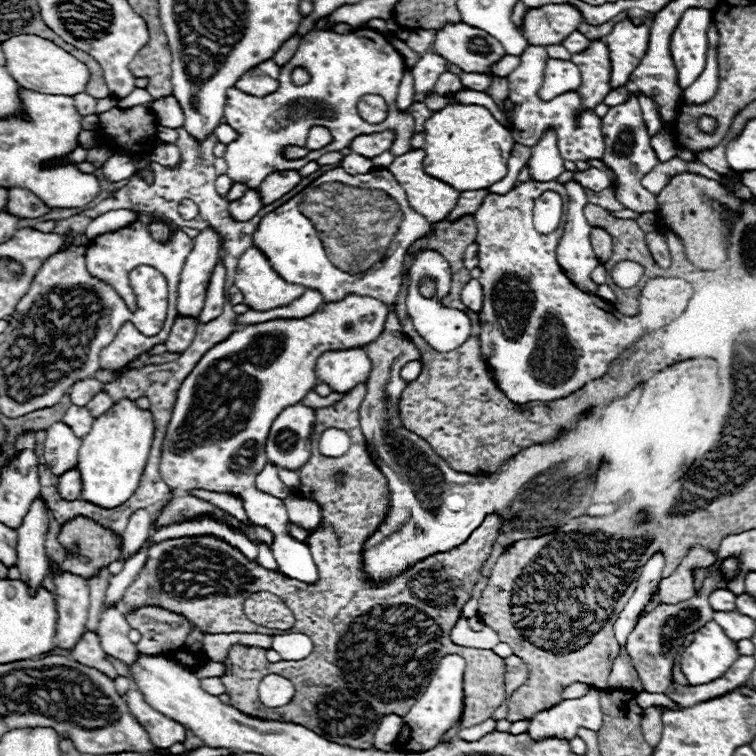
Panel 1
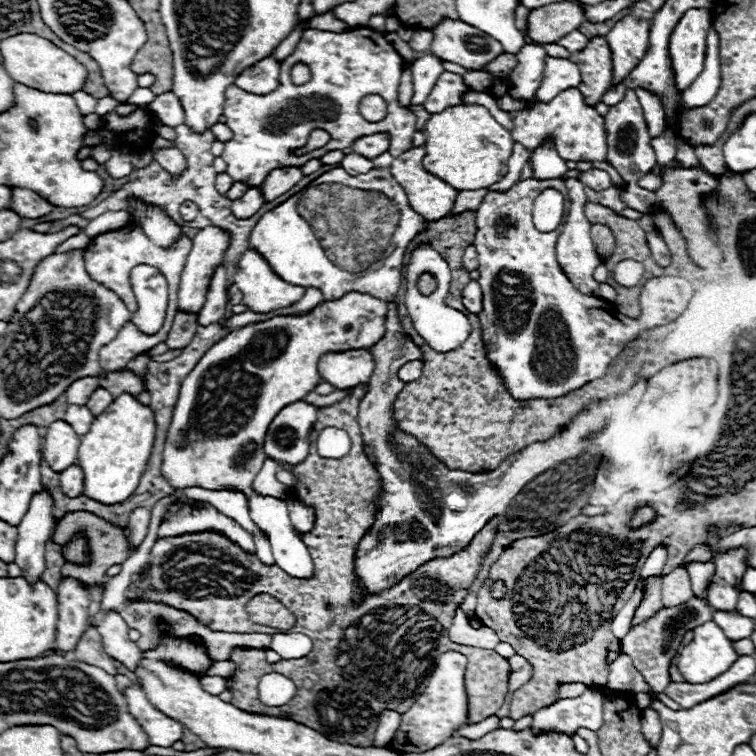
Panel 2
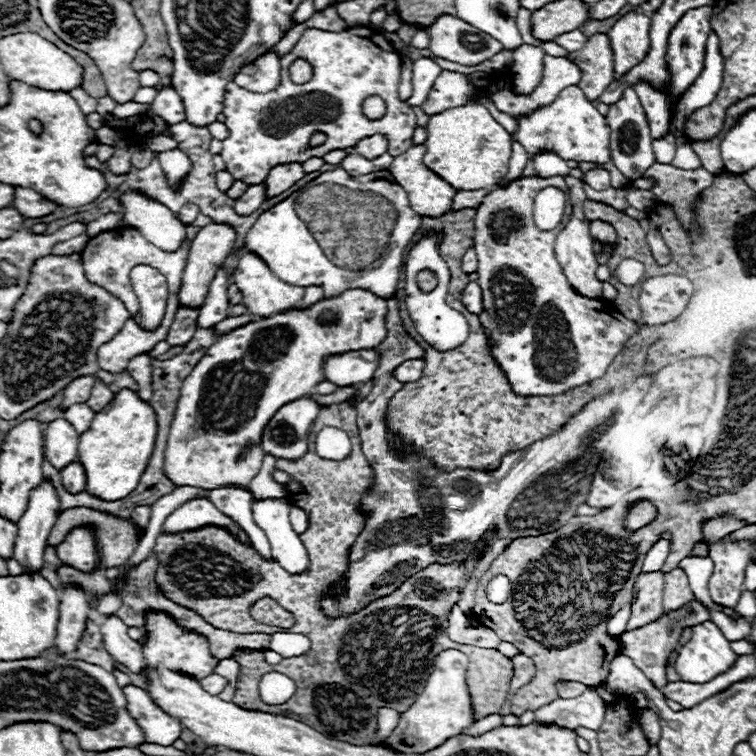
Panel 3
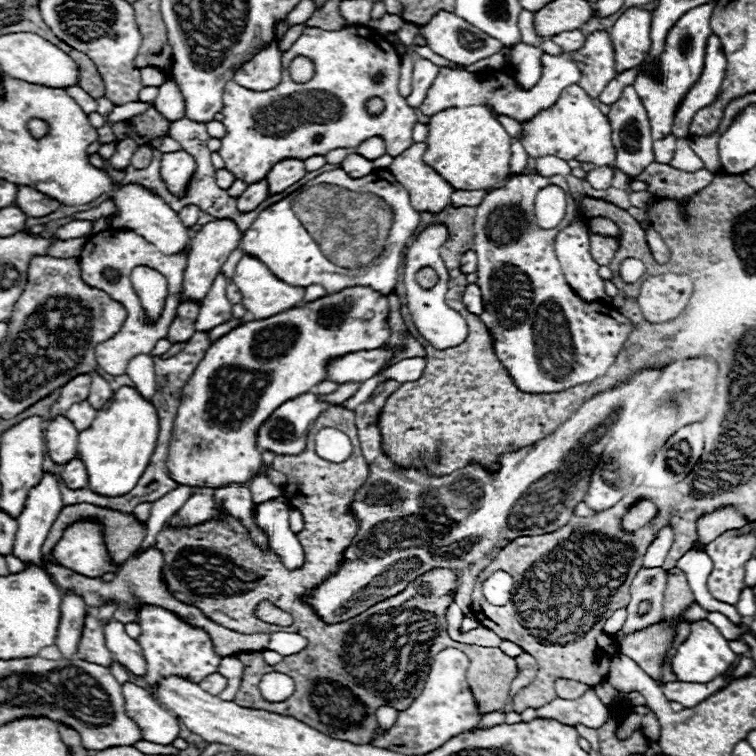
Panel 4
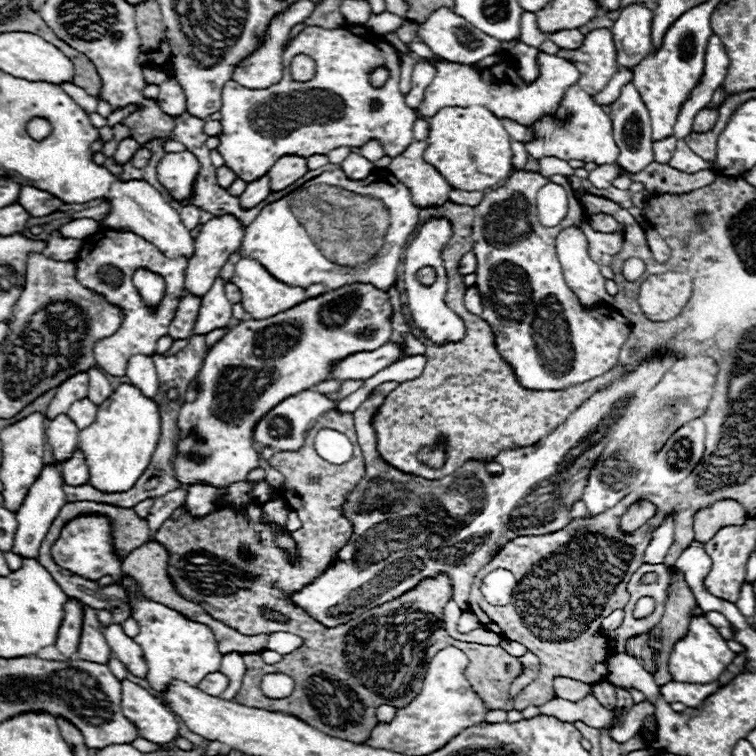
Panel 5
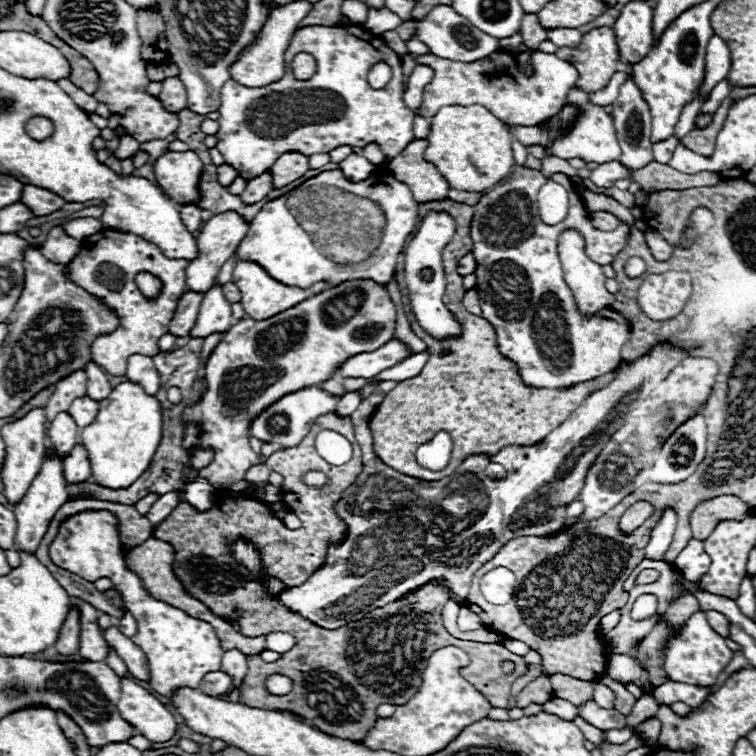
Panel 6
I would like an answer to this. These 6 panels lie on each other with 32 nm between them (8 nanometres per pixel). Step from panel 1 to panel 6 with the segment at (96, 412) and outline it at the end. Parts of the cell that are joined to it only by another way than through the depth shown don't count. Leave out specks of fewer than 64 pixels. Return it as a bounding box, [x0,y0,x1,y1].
[86,362,112,400]

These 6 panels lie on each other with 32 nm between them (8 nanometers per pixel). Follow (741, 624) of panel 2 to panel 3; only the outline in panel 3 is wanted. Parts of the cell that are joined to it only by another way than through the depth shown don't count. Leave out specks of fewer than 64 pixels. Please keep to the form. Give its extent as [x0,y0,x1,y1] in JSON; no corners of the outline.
[710,612,752,640]

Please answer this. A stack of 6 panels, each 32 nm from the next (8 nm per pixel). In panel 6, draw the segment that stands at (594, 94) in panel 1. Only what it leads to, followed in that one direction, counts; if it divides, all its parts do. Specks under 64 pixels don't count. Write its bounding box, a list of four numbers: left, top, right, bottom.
[556,26,622,94]

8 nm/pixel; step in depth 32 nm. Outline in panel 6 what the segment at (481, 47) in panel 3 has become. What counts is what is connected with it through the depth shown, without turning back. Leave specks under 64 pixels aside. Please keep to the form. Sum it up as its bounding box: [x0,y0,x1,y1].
[414,4,500,62]

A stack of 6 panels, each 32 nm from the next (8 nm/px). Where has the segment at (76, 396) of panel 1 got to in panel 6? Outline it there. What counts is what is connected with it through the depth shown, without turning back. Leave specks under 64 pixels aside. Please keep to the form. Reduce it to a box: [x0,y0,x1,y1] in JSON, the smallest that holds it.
[46,370,88,422]

